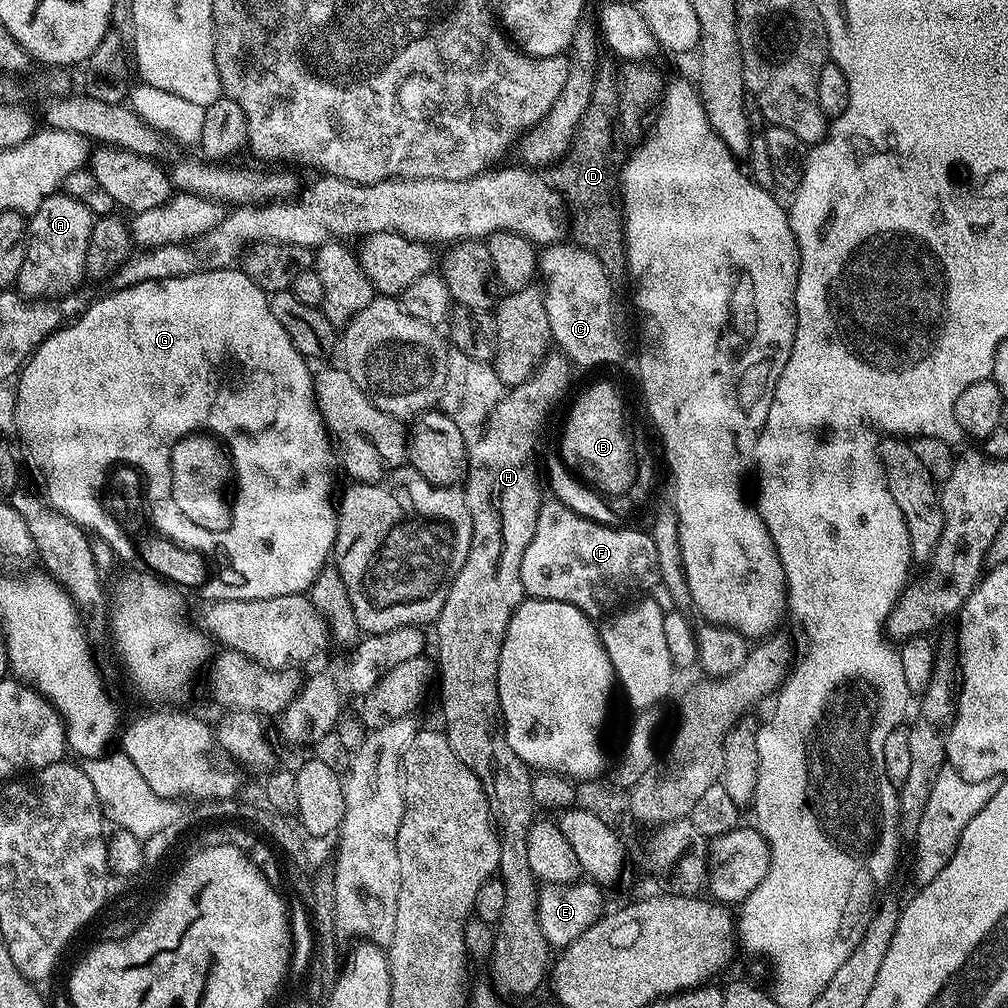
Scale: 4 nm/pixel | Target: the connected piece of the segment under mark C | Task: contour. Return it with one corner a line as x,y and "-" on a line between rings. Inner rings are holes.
561,242
549,244
539,253
538,276
542,283
544,305
550,322
552,340
561,348
563,355
573,365
584,368
596,368
599,364
616,364
624,356
624,340
620,337
620,328
616,325
616,296
612,293
610,274
598,262
598,258
587,249
575,243

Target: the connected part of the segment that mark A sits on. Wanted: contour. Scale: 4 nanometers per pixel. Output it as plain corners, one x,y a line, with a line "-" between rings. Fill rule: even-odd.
57,194
46,198
36,212
31,213
26,224
26,243
24,246
24,261
14,285
15,291
32,302
52,302
55,296
64,296
79,286
80,280
85,279
86,246
90,242
93,214
82,202
73,196

